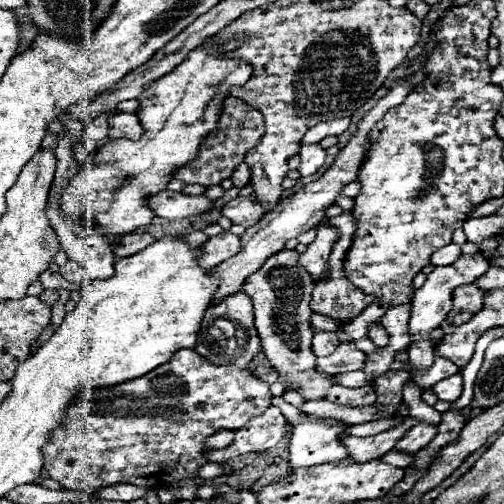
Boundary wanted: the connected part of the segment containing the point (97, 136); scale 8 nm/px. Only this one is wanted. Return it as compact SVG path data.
M104 113L102 117L96 117L92 123L84 127L82 139L92 139L92 141L106 141L108 139L108 117L110 113Z

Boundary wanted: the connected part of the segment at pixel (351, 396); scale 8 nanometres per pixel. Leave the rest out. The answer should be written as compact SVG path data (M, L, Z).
M332 385L326 393L326 399L334 401L334 403L350 405L350 407L364 407L364 405L372 405L376 401L376 393L374 393L372 385L366 385L360 389L348 389L348 387Z

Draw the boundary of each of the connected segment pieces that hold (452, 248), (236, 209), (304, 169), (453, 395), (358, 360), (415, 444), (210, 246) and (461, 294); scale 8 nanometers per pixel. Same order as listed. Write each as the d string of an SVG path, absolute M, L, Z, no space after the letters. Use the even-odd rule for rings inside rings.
M450 243L450 245L442 247L442 249L438 249L438 251L432 255L430 263L432 263L434 267L438 267L438 265L450 265L450 263L454 263L460 255L462 255L460 247L454 245L454 243Z
M246 195L246 197L236 197L232 201L228 201L222 209L222 215L230 217L232 223L240 223L244 227L250 227L254 225L262 215L266 215L268 211L258 203L254 201L252 195Z
M318 143L316 145L304 145L300 149L300 159L302 159L302 163L300 163L302 177L310 177L324 165L326 151Z
M456 373L440 383L436 383L432 387L432 391L436 393L436 397L442 401L456 401L460 395L462 395L462 387L464 387L464 381L462 381L462 373Z
M340 343L340 347L328 355L318 357L314 369L329 376L364 369L366 355L354 343Z
M418 423L416 427L412 427L396 445L398 451L406 451L410 455L414 455L416 451L420 451L422 447L426 447L438 433L438 425L432 423Z
M232 233L216 235L208 243L204 243L202 249L204 249L204 253L200 255L200 263L206 269L212 269L218 263L230 259L232 255L236 255L240 251L240 237L232 235Z
M474 283L472 285L462 285L462 287L454 289L452 311L450 311L450 315L441 324L444 333L454 331L459 325L466 323L470 317L474 317L482 309L484 295L486 295L486 291L478 289Z

